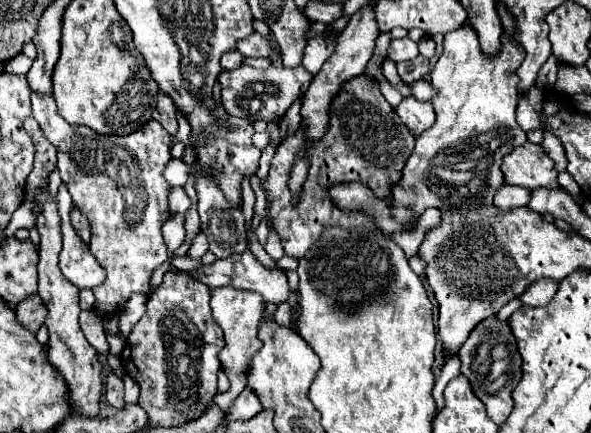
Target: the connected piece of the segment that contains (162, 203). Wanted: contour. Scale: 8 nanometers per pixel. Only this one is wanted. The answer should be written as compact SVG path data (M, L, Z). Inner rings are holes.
M32 96L32 116L58 150L60 176L72 194L74 206L90 222L90 252L106 270L104 284L92 290L96 296L94 310L100 316L120 314L134 292L150 294L152 272L168 260L162 226L170 218L168 196L172 186L162 172L172 160L172 136L156 120L128 136L96 134L86 126L64 122L56 112L52 96ZM126 158L138 162L140 174L124 172Z

